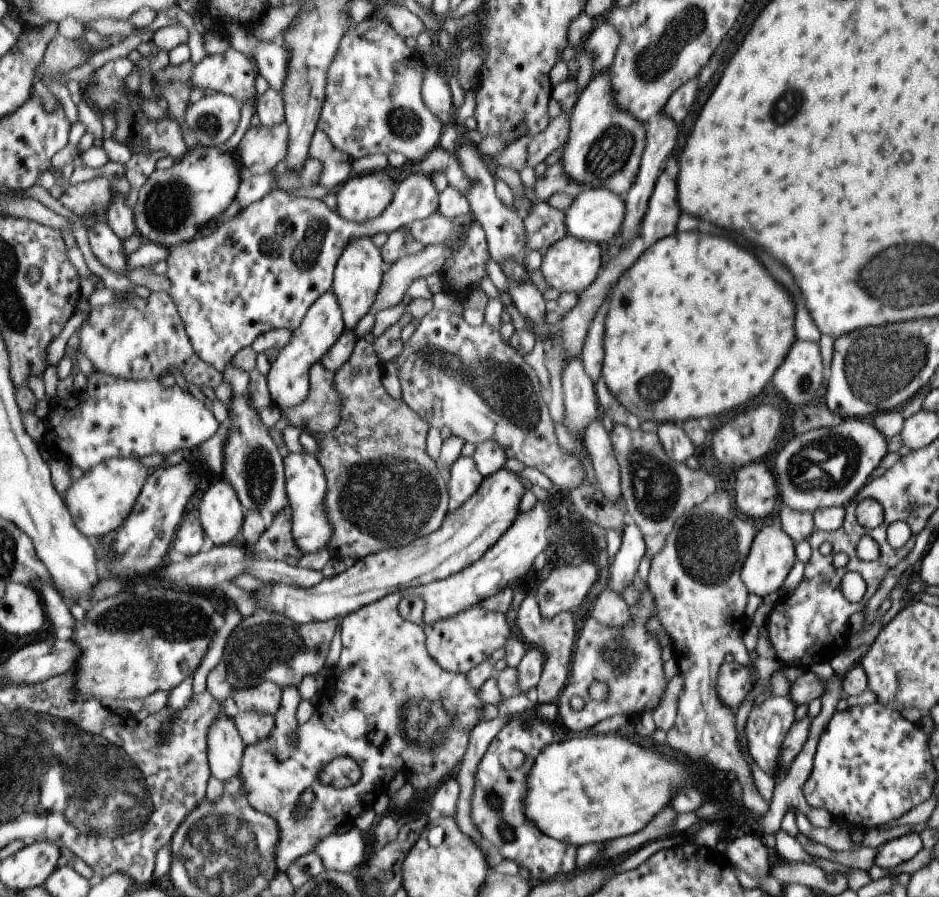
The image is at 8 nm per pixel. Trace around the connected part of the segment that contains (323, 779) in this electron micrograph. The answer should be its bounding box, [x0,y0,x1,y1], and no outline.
[314,758,360,789]

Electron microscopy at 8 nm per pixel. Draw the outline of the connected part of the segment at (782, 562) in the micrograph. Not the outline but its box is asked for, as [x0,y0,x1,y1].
[739,526,795,598]

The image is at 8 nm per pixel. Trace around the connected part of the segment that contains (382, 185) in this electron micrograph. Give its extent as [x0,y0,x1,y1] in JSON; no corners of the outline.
[335,169,395,223]

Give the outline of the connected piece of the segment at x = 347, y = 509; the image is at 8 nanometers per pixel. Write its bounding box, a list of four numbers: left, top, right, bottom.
[248,338,451,571]

